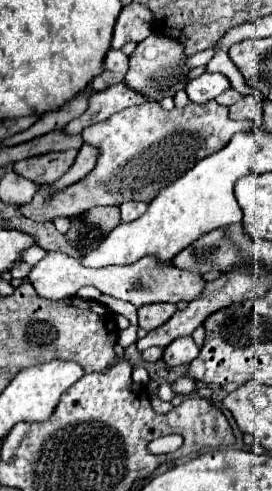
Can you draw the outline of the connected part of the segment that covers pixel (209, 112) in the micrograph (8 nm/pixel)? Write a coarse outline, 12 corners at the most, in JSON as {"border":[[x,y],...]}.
{"border":[[158,102],[82,132],[98,164],[64,190],[38,186],[30,220],[150,204],[248,120]]}

